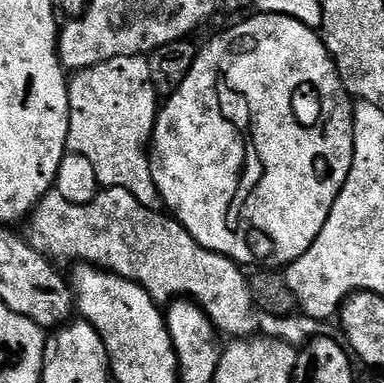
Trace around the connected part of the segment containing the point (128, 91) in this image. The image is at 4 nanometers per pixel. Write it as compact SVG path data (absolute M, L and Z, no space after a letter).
M125 56L100 62L82 72L73 73L70 86L70 121L68 122L67 149L83 155L92 162L96 178L102 188L128 190L136 202L155 210L163 207L162 196L154 181L152 156L148 149L152 144L154 123L158 120L160 97L150 81L150 61L146 56Z

